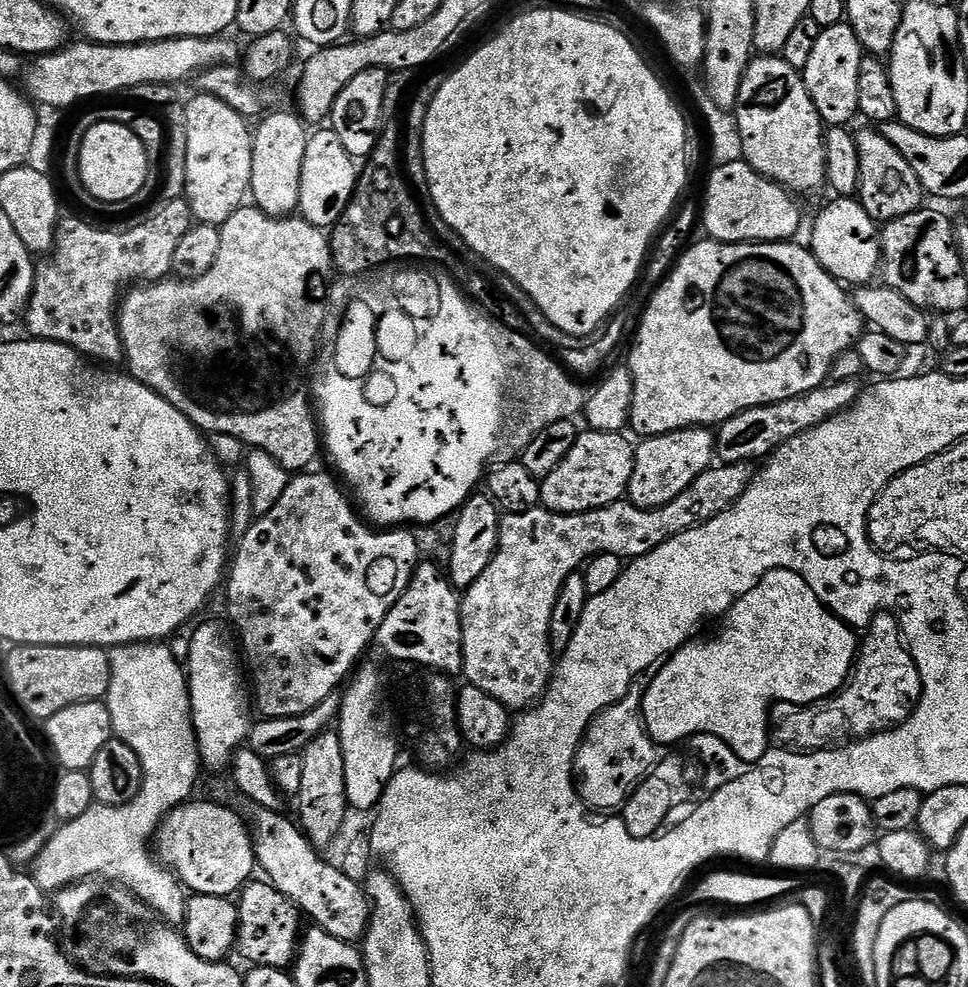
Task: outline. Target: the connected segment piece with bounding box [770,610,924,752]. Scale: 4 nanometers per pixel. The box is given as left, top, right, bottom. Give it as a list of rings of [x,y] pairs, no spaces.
[[[885,610],[872,619],[858,644],[858,655],[850,682],[827,702],[807,706],[777,704],[770,713],[770,732],[781,749],[811,752],[824,750],[841,742],[863,740],[877,732],[899,727],[912,717],[924,693],[916,657],[904,649],[900,624],[891,611]]]

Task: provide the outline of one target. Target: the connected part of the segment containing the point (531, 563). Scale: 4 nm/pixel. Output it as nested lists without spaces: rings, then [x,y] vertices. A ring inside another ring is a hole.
[[[717,463],[698,474],[698,478],[694,478],[694,482],[690,482],[690,486],[686,486],[686,490],[682,490],[682,494],[678,494],[674,502],[666,502],[666,506],[639,508],[631,502],[617,502],[593,512],[571,514],[550,512],[547,508],[539,506],[526,513],[505,515],[500,521],[498,550],[490,566],[482,570],[482,578],[478,578],[478,582],[469,586],[460,602],[464,651],[462,676],[465,676],[463,679],[478,690],[486,690],[490,698],[502,702],[509,710],[531,708],[544,695],[552,680],[554,653],[550,642],[550,618],[554,614],[554,602],[558,602],[562,582],[566,582],[572,572],[602,552],[609,552],[621,558],[644,556],[662,546],[662,542],[710,522],[710,518],[722,514],[734,502],[738,502],[738,498],[742,498],[753,475],[754,468],[751,463]]]

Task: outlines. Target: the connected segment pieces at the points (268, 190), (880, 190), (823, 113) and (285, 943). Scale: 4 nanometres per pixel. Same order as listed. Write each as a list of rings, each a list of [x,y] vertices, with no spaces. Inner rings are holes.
[[[292,110],[269,111],[257,124],[260,125],[255,125],[252,138],[251,203],[268,216],[291,217],[300,206],[298,190],[302,186],[302,157],[306,154],[309,129]]]
[[[878,130],[855,133],[858,142],[858,182],[860,205],[878,222],[887,222],[906,218],[906,214],[914,214],[925,207],[926,193],[922,182],[918,182],[918,174],[914,174],[912,164]]]
[[[848,22],[839,24],[838,26],[830,26],[829,28],[821,28],[818,34],[818,43],[814,45],[814,51],[810,53],[810,62],[806,62],[806,66],[802,70],[802,75],[804,77],[804,85],[806,90],[810,94],[810,98],[814,102],[814,106],[818,110],[820,119],[824,121],[825,125],[828,126],[848,126],[853,122],[852,119],[857,119],[860,107],[858,106],[858,66],[862,62],[862,58],[866,54],[864,48],[861,47],[859,38],[855,36],[855,30],[851,27]]]
[[[256,878],[244,885],[238,893],[238,930],[236,931],[235,951],[240,952],[244,960],[249,960],[249,965],[262,968],[283,968],[287,969],[295,961],[297,951],[300,947],[302,927],[302,913],[286,894],[282,894],[275,886]]]

